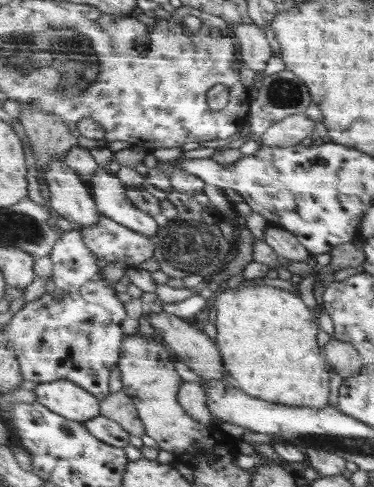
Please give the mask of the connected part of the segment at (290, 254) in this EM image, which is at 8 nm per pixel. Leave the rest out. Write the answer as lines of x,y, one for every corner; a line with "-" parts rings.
281,225
267,227
265,239
277,253
290,261
311,261
310,250
299,240
296,233

